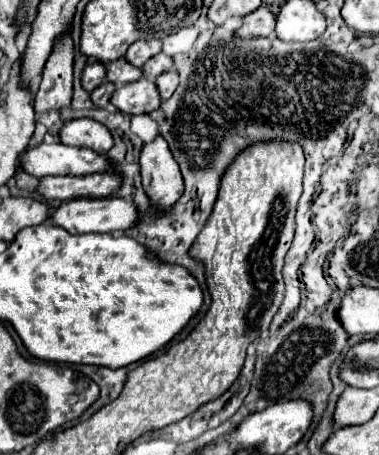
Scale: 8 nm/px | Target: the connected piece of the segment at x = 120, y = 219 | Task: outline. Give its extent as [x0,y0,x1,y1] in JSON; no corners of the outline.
[50,198,138,234]

